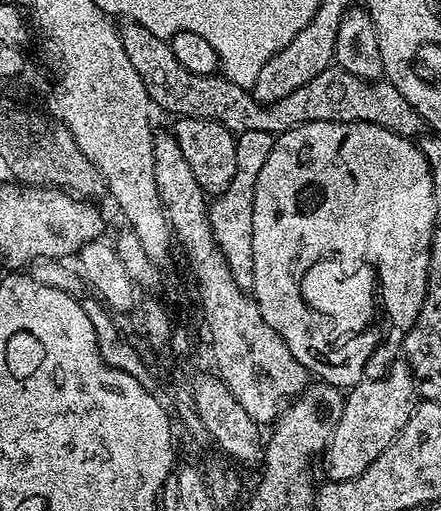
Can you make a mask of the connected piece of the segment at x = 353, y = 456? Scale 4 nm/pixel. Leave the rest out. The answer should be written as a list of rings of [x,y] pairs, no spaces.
[[[398,361],[386,379],[365,379],[354,382],[348,388],[343,405],[343,417],[323,452],[326,476],[330,480],[347,481],[359,477],[384,450],[387,450],[407,425],[419,402],[417,382],[409,364]]]

